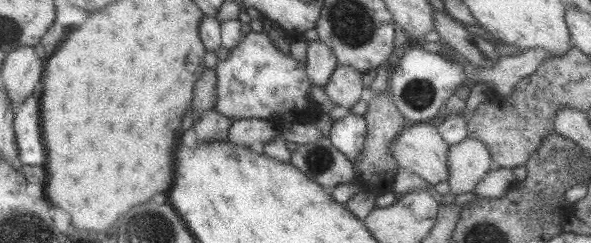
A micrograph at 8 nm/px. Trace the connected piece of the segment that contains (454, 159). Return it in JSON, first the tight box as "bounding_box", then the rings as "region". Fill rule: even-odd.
{"bounding_box":[447,137,492,193],"region":[[[468,137],[450,146],[447,162],[452,193],[470,193],[490,171],[492,156],[484,142]]]}

